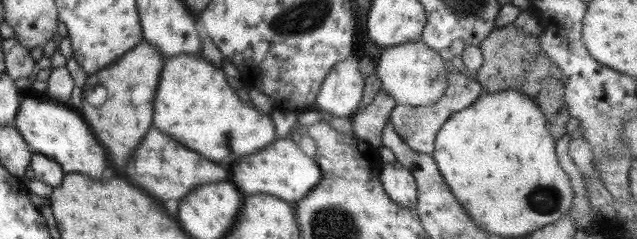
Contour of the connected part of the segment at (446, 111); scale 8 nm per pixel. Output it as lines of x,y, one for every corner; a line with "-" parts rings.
458,67
459,73
448,73
448,83
445,92
438,98
435,104
429,106
403,106
395,105
390,112
389,122
393,125
396,134
403,139
403,142
411,150
421,154
431,155
434,149
436,132
442,124
454,113
463,110
468,104
473,104
475,99
482,94
482,86
475,80
470,73
466,73

